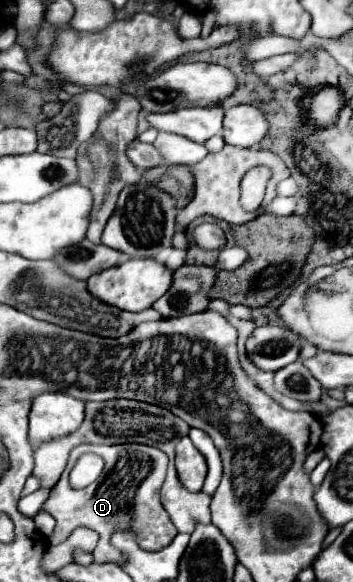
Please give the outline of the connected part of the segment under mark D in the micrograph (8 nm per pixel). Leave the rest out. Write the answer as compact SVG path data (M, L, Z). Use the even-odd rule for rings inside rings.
M80 444L70 452L68 466L56 482L52 496L44 504L44 510L56 520L56 528L50 534L50 546L64 542L70 532L78 526L92 528L100 534L100 542L96 546L96 562L114 562L114 546L110 544L110 536L118 528L130 528L138 532L138 544L144 550L162 550L168 546L178 534L176 526L170 522L170 516L160 504L160 488L164 484L168 458L162 450L144 446L144 444L118 444L118 446L102 446L102 444ZM94 452L104 458L104 470L96 482L82 490L74 490L68 484L68 472L76 464L78 456Z

